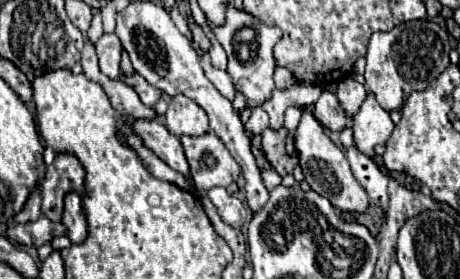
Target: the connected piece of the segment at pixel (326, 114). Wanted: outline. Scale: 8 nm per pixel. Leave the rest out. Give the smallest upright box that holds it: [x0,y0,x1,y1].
[314,90,350,132]

